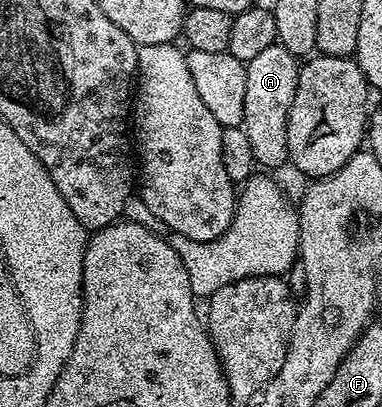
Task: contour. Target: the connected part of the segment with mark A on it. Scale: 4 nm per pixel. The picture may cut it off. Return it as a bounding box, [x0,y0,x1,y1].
[240,43,300,171]

